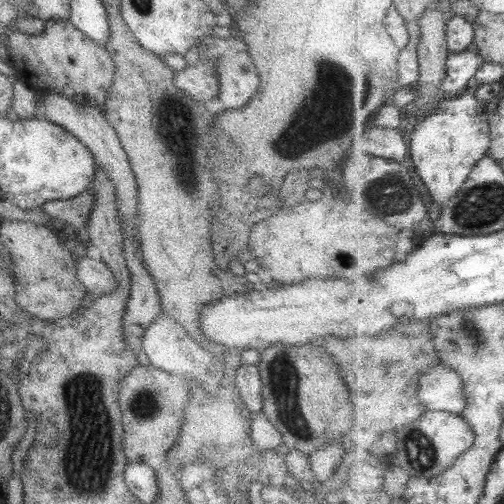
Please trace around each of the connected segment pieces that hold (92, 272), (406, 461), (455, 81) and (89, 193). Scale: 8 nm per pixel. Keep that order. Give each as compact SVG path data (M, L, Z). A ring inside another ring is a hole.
M81 257L76 259L75 262L76 278L89 294L96 297L115 291L117 282L115 282L113 274L101 260Z
M426 411L419 420L409 423L399 429L397 452L389 460L394 465L404 469L410 477L423 476L425 478L435 478L447 469L453 467L459 458L475 444L476 436L473 428L469 425L465 417L447 411Z
M474 47L463 52L449 52L447 56L447 78L441 82L441 92L466 90L469 80L483 64L483 57Z
M89 187L73 198L47 201L40 206L40 209L51 220L63 222L78 230L86 227L91 204L93 204L93 189Z

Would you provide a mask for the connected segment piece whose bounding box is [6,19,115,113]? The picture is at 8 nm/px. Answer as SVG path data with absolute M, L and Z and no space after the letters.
M49 19L41 23L40 34L29 36L18 31L8 32L10 64L19 68L21 73L35 74L49 92L62 94L77 104L99 108L103 113L103 102L115 73L109 53L74 28L68 19Z

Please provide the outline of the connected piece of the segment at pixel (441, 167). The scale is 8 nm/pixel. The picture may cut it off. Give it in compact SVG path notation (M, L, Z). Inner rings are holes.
M465 92L459 97L442 98L416 121L410 139L411 164L431 194L434 214L459 193L479 160L488 156L492 137L486 103Z

